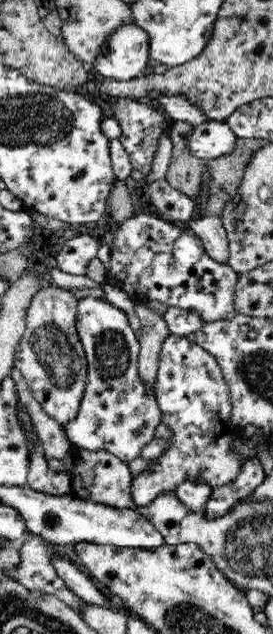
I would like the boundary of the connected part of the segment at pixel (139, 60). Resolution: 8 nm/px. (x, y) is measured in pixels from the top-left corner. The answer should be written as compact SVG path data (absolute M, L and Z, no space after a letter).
M136 23L113 32L103 53L94 61L94 70L106 79L129 81L149 71L150 39Z

